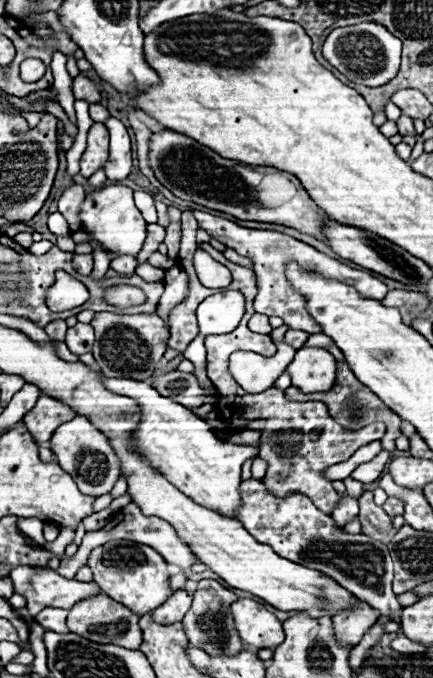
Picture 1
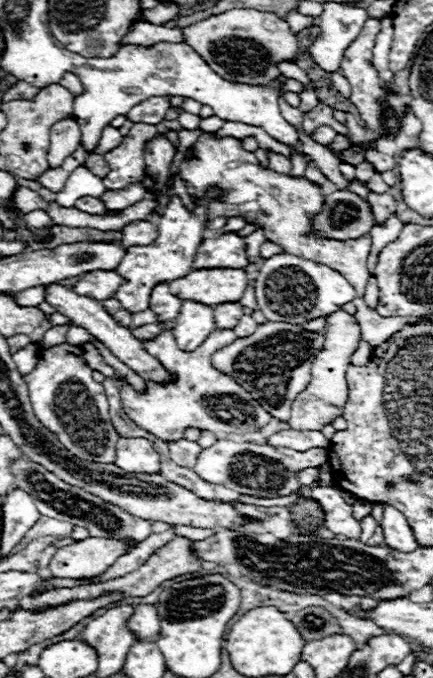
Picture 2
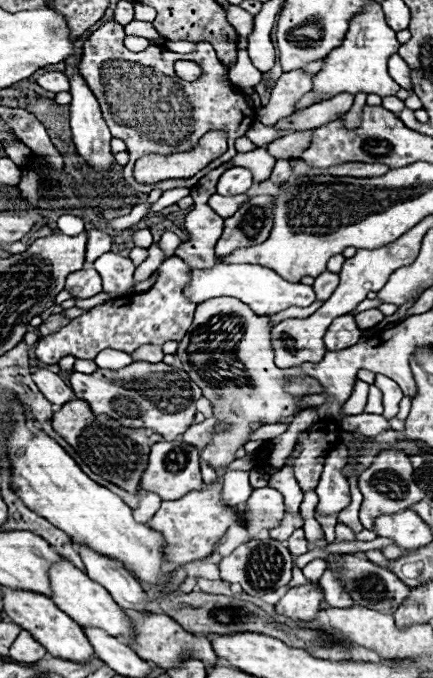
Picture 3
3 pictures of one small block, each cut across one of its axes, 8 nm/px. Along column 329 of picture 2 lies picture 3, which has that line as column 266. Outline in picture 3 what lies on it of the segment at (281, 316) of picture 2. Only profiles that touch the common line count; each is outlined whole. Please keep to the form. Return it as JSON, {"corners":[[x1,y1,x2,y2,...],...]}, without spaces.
{"corners":[[216,262,212,268,190,270,190,282,184,286,184,294,190,302,198,304,218,296,232,296,248,304,254,314,278,314,288,306,310,306,314,302,312,286,302,282,286,282,280,274,258,264,222,264]]}

